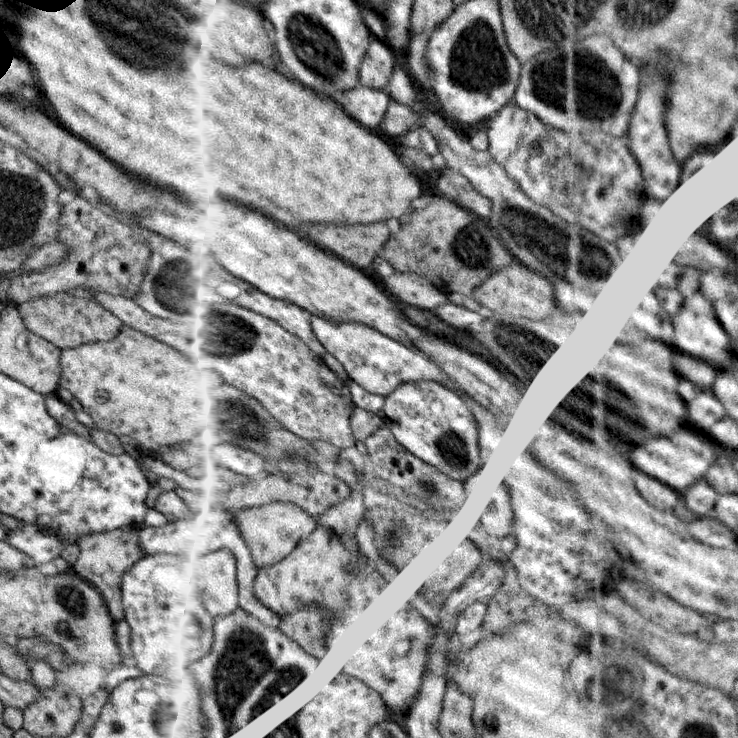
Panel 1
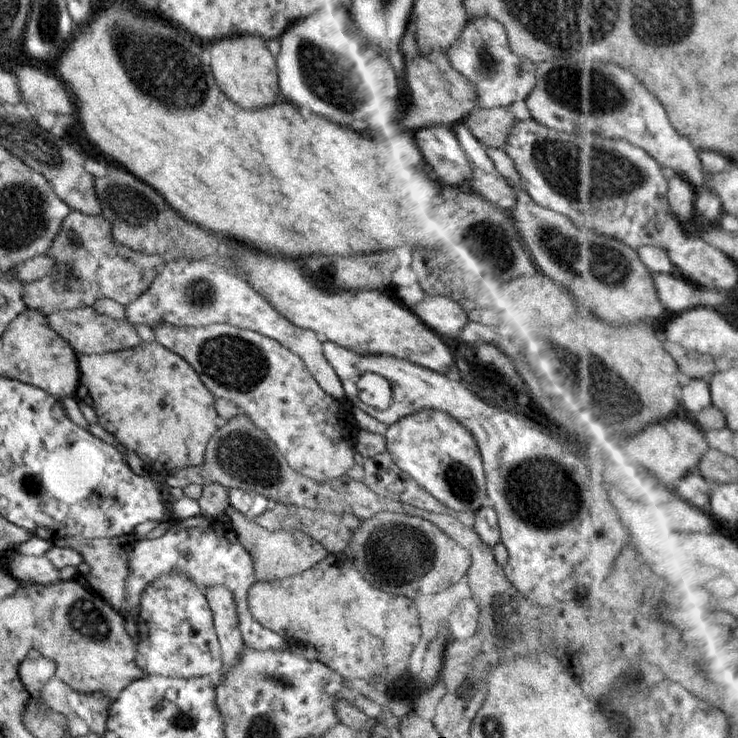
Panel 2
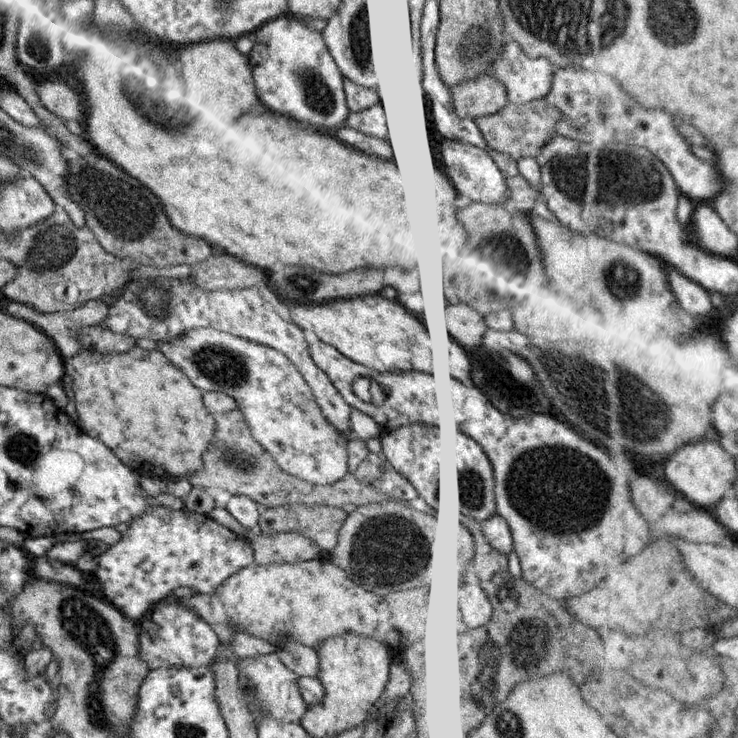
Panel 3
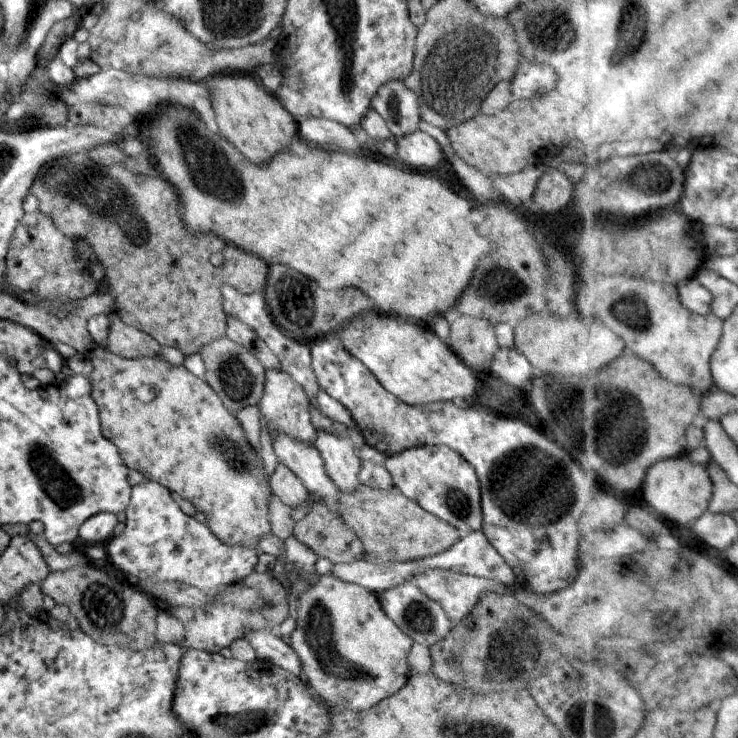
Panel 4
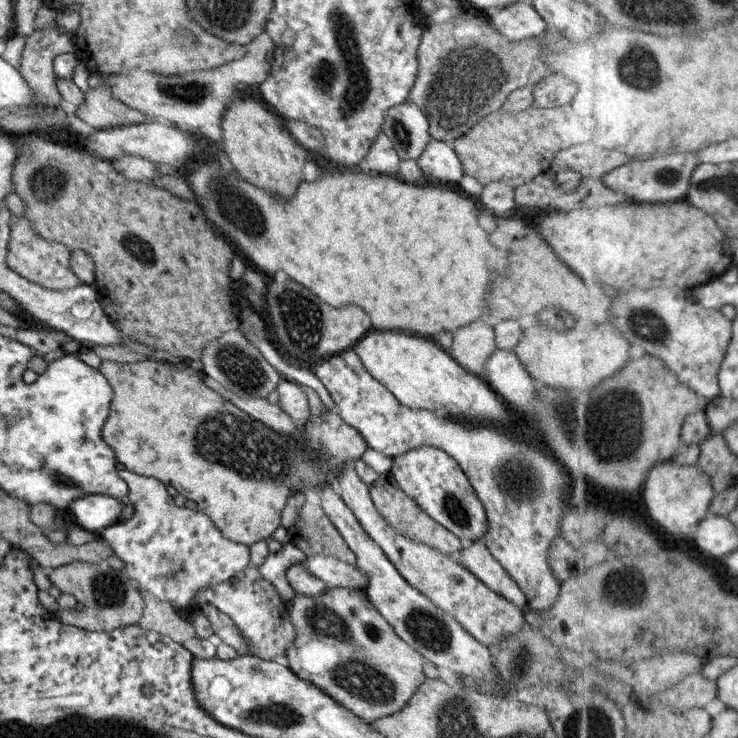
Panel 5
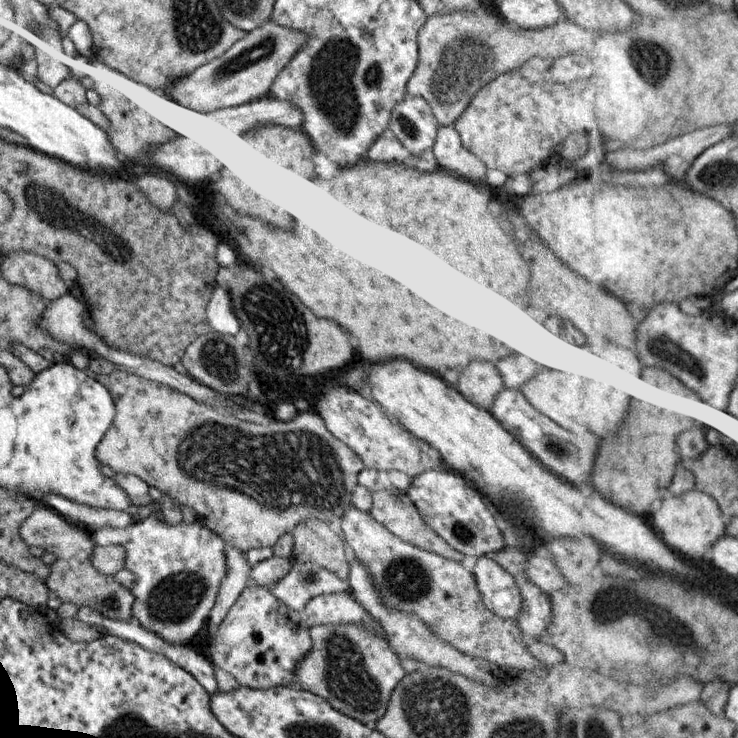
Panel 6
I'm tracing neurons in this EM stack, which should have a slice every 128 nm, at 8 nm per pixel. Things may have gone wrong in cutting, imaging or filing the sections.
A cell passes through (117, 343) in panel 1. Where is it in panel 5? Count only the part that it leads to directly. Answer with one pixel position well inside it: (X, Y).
(240, 472)

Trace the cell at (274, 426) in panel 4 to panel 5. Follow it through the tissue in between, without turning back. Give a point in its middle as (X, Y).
(291, 399)

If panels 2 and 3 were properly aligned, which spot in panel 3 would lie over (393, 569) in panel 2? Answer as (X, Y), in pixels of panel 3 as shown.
(386, 568)

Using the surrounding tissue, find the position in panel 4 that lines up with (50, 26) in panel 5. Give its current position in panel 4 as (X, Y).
(59, 31)

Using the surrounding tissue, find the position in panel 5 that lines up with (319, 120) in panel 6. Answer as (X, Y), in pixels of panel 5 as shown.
(315, 141)

